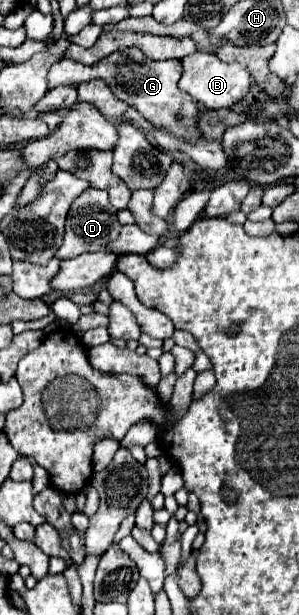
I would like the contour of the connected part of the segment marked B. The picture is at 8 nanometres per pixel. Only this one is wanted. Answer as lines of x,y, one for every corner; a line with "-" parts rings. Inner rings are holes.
192,53
192,55
186,55
182,59
182,79
178,83
178,87
192,95
200,105
208,107
208,109
222,109
222,107
232,107
234,103
242,101
248,91
250,91
250,83
252,83
252,77
248,73
248,69
240,63
224,63
220,61
216,55
212,53

